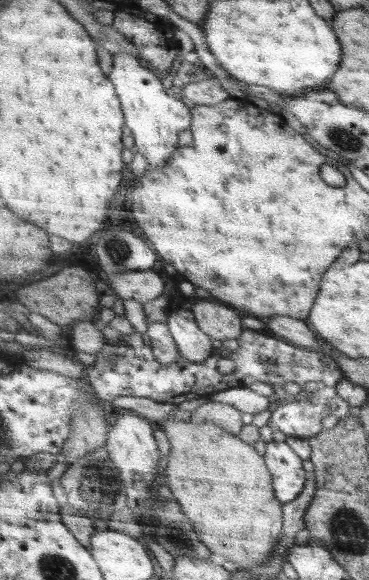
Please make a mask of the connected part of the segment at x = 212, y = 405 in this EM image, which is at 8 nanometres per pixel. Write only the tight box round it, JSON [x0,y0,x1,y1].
[191,400,245,435]

